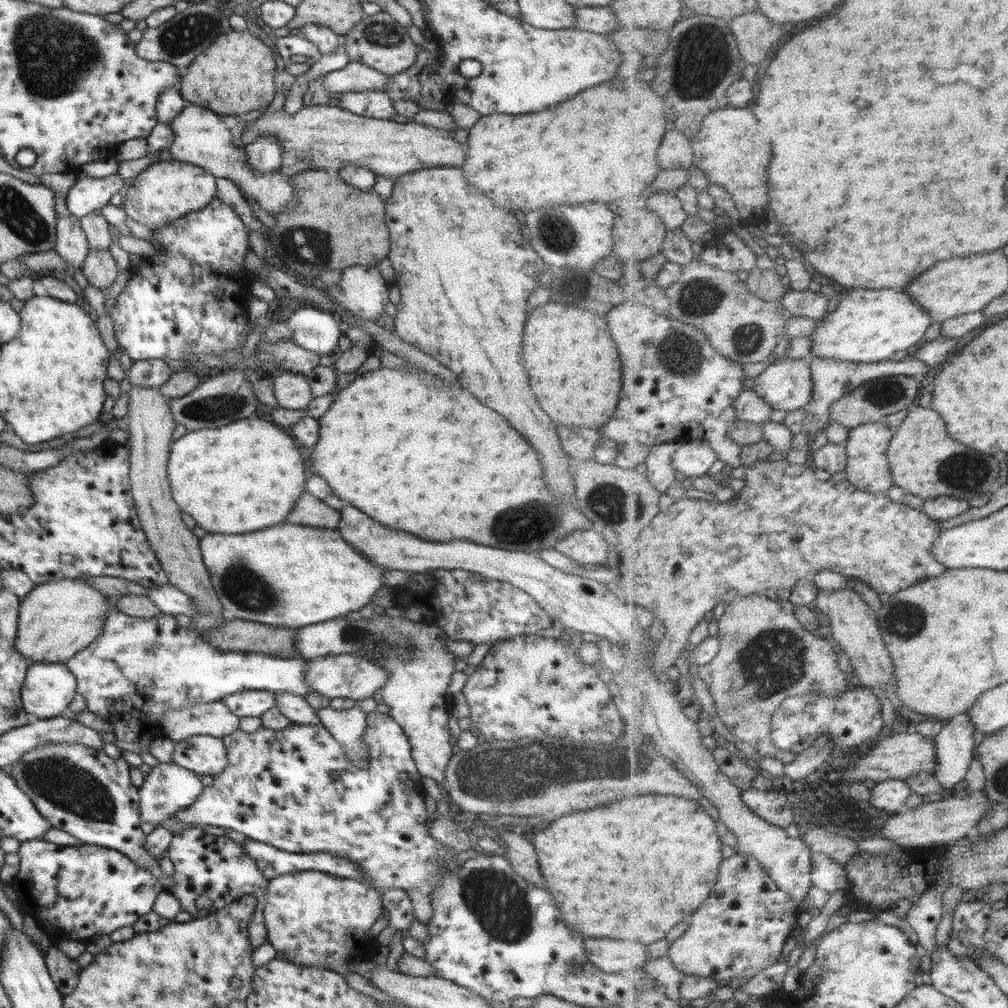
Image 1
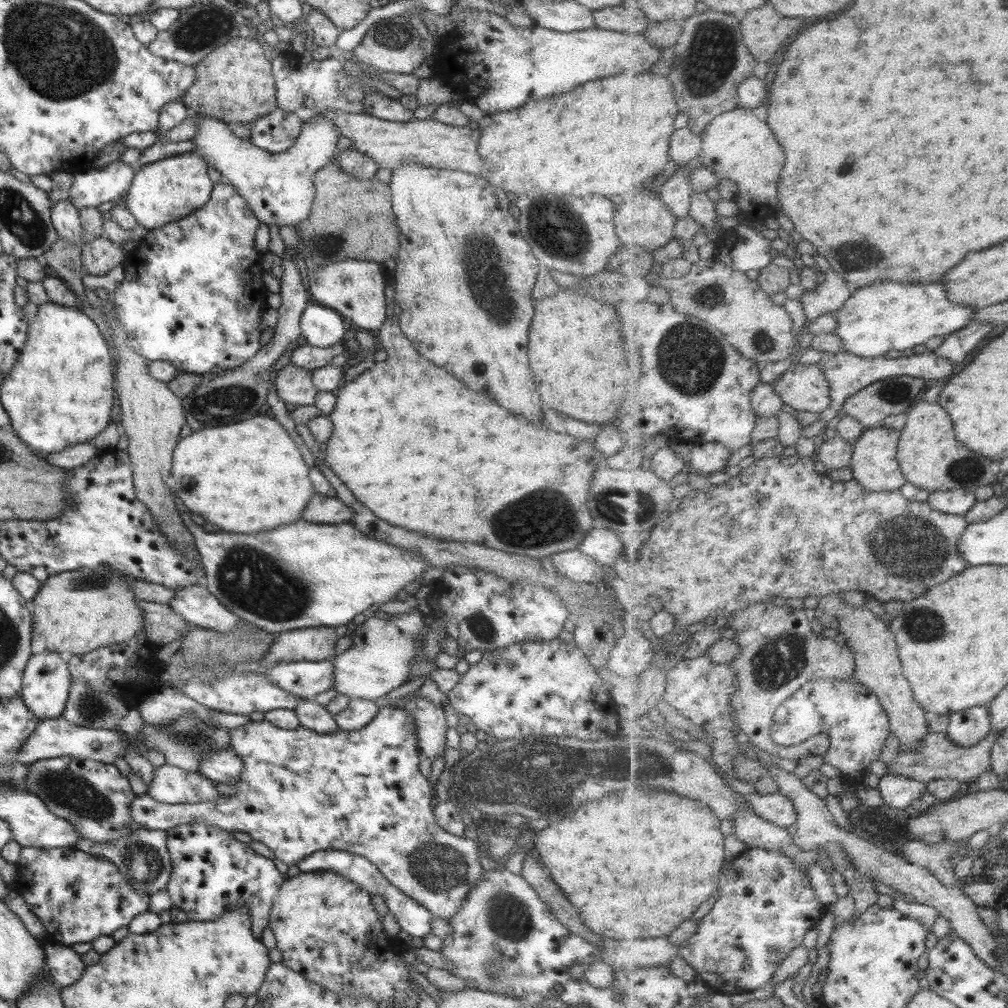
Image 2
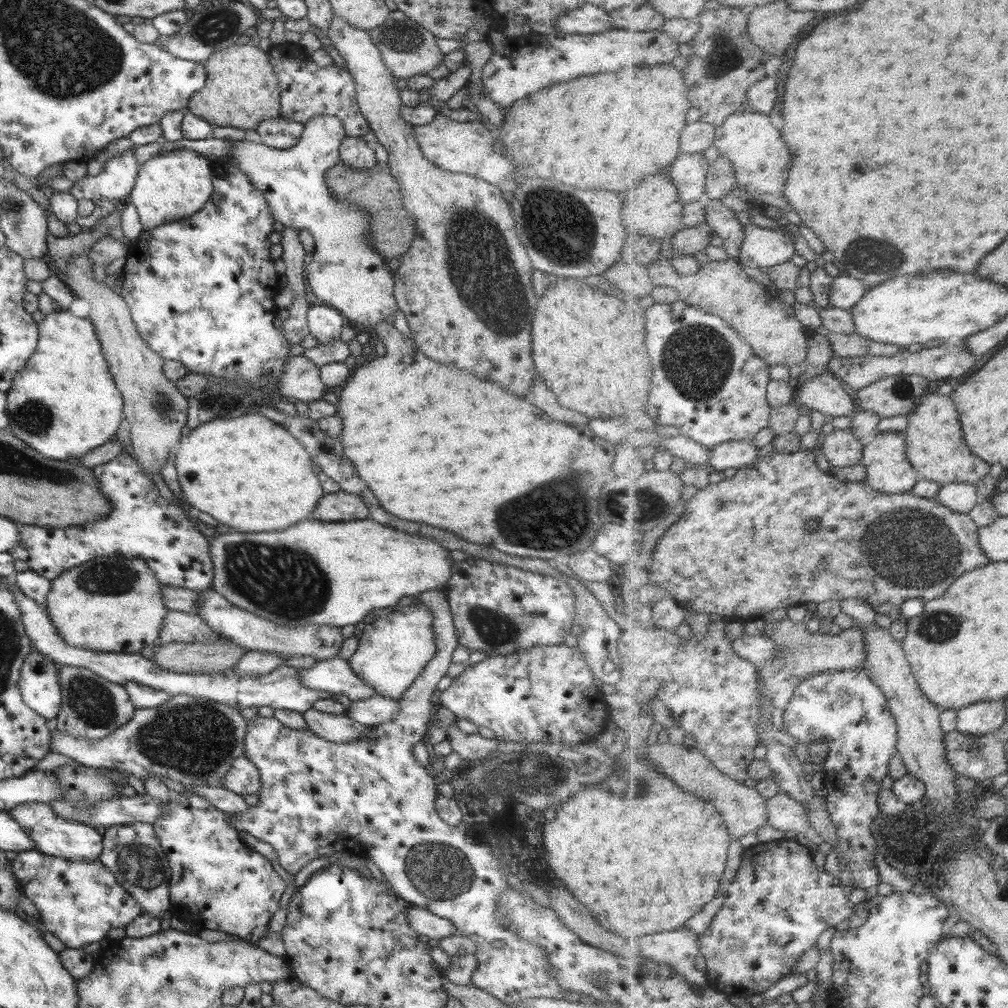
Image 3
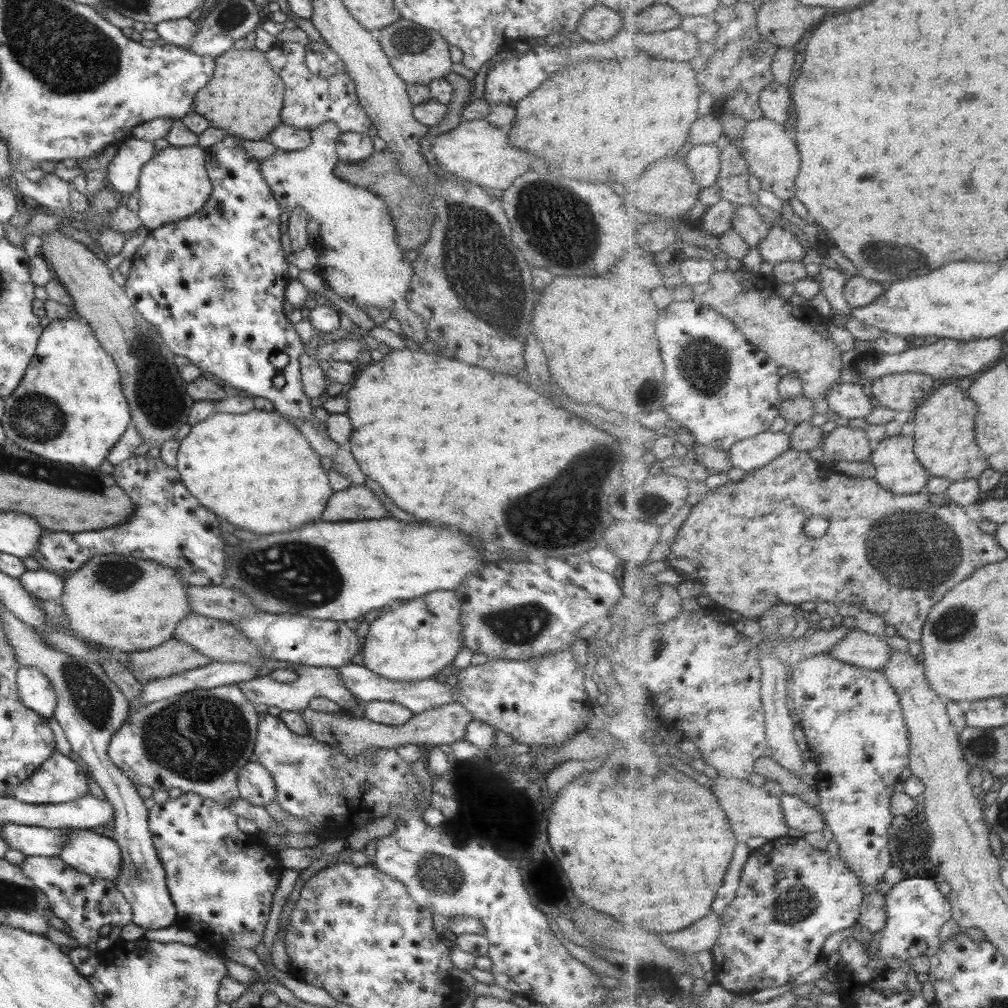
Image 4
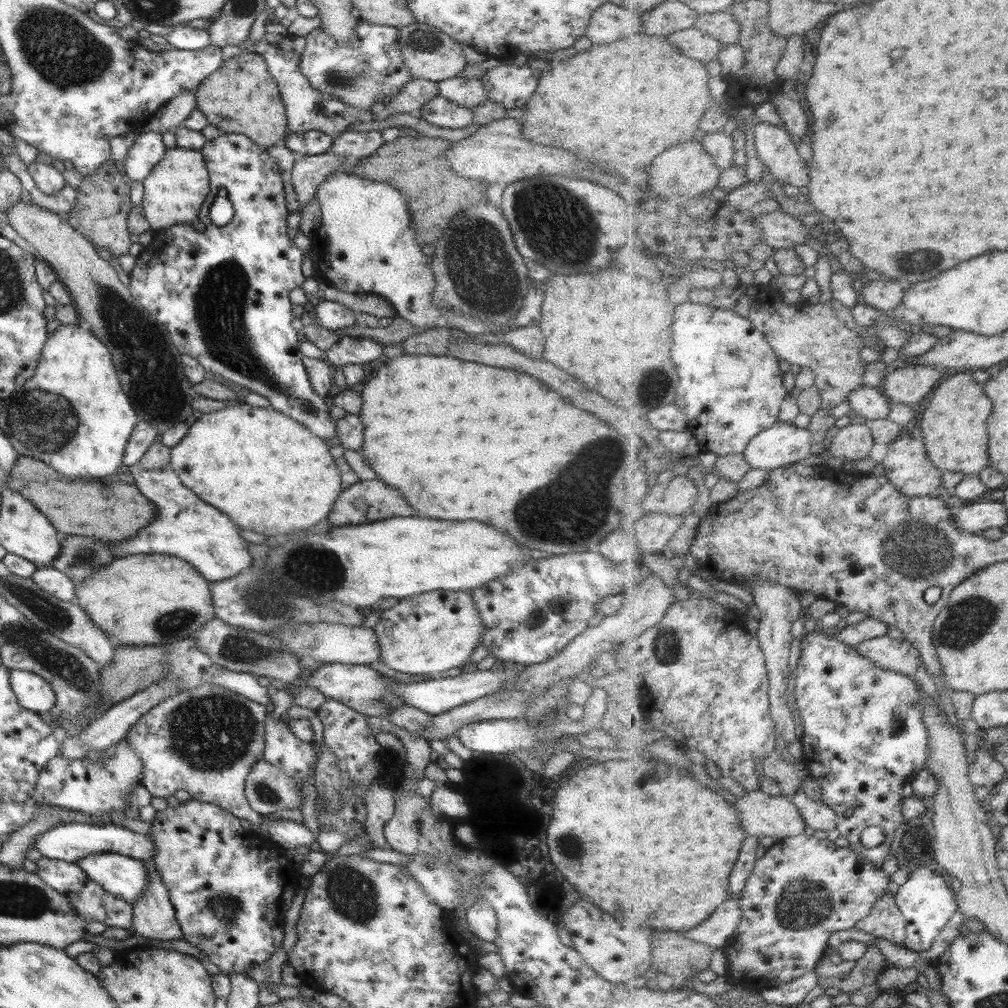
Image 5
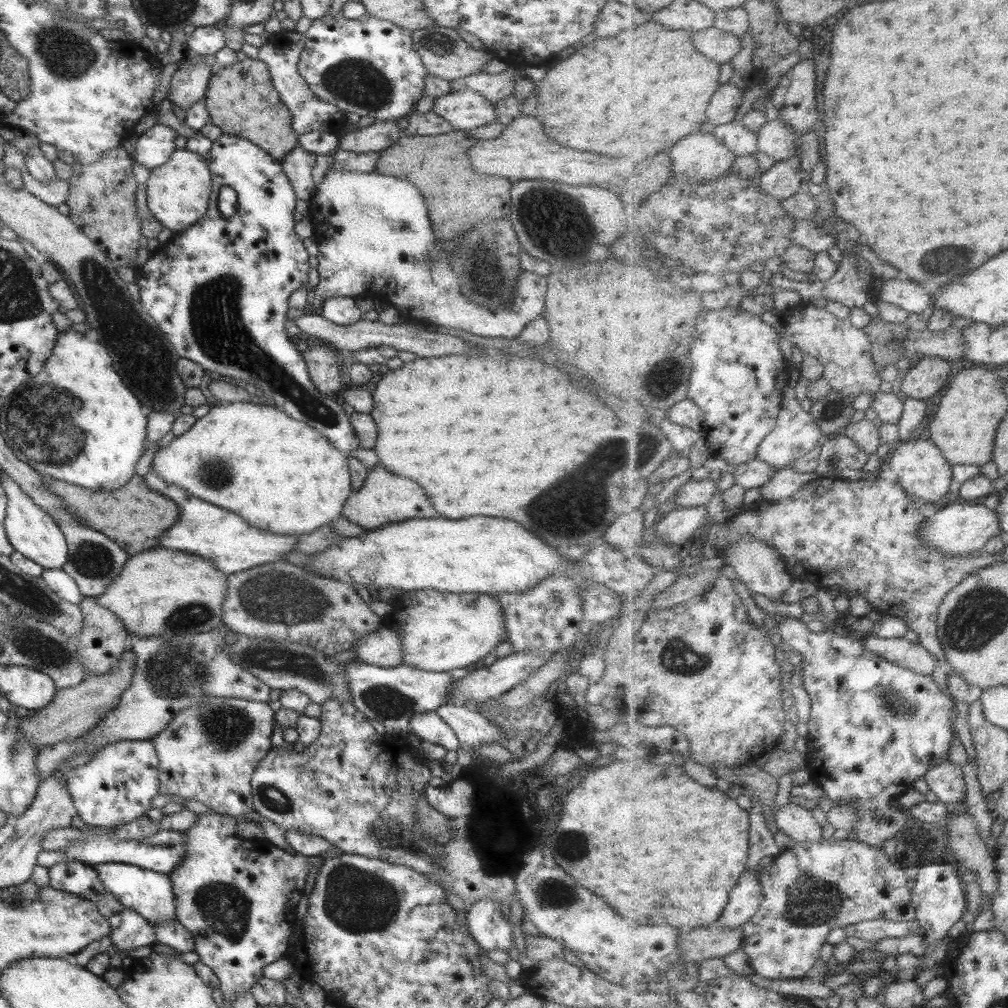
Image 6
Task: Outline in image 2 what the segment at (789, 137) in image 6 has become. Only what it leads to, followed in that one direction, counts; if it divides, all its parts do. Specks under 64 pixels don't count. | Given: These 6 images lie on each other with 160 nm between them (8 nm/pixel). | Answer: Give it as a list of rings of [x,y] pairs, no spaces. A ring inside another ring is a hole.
[[[740,107],[716,116],[701,136],[703,148],[698,159],[703,166],[712,168],[719,178],[736,183],[738,192],[735,200],[747,223],[763,223],[773,216],[779,207],[777,186],[785,164],[785,152],[769,124],[751,114],[751,109]]]

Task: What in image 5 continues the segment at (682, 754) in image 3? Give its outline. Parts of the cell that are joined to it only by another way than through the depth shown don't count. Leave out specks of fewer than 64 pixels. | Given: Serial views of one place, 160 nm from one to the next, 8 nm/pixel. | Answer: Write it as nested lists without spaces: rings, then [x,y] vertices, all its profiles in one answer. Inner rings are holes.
[[[745,790],[744,796],[736,800],[734,807],[740,816],[742,827],[747,835],[759,836],[760,838],[772,836],[777,839],[785,839],[810,832],[799,807],[791,798],[787,798],[787,794],[776,797],[761,790]]]

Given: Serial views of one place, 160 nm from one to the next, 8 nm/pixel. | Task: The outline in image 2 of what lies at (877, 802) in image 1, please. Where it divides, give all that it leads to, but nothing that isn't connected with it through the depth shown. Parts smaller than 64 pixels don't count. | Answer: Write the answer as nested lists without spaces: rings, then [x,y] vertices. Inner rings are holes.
[[[891,772],[880,778],[878,789],[883,795],[885,806],[899,809],[910,807],[911,802],[923,798],[928,792],[927,782]]]

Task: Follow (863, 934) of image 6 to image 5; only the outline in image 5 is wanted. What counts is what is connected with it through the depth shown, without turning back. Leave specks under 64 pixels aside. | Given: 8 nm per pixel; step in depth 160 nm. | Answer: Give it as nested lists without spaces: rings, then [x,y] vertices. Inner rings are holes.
[[[885,893],[873,906],[869,916],[856,924],[857,931],[873,934],[894,943],[903,944],[907,938],[908,922],[897,906],[896,895]]]

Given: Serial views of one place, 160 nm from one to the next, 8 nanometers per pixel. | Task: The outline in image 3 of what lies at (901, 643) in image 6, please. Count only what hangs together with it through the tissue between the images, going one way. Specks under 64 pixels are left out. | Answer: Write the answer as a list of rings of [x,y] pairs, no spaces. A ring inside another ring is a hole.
[[[786,618],[781,622],[767,624],[763,633],[780,646],[778,655],[772,661],[758,665],[758,675],[762,682],[761,696],[769,699],[777,711],[788,707],[797,688],[808,676],[818,672],[859,670],[867,658],[864,634],[856,625],[837,635],[821,634],[818,631],[809,632],[805,628],[805,621],[793,622]]]

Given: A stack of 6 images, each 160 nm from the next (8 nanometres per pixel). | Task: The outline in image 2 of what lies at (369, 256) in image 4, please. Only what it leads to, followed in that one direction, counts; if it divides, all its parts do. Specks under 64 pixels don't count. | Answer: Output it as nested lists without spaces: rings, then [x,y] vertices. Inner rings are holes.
[[[189,114],[196,122],[195,136],[189,140],[206,162],[219,172],[225,183],[231,185],[243,198],[249,211],[259,222],[266,225],[289,226],[309,216],[313,204],[313,173],[332,164],[337,140],[341,137],[330,120],[316,118],[302,125],[295,143],[279,154],[265,152],[247,139],[236,138],[222,120]],[[352,257],[349,260],[332,260],[331,264],[320,264],[315,272],[310,271],[307,276],[309,296],[313,296],[322,307],[334,310],[343,318],[349,318],[360,329],[377,330],[387,319],[383,290],[388,277],[382,263],[355,260]]]

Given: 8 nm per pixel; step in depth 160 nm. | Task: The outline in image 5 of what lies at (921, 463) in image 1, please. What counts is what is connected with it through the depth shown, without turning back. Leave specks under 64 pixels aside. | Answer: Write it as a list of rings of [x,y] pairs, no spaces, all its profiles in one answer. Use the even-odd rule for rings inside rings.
[[[955,372],[947,377],[932,394],[928,407],[920,413],[920,429],[924,437],[924,443],[932,463],[942,471],[952,470],[953,472],[963,472],[966,475],[979,475],[989,464],[989,431],[988,420],[991,418],[993,402],[991,398],[983,392],[983,384],[975,382],[971,374],[965,372]]]

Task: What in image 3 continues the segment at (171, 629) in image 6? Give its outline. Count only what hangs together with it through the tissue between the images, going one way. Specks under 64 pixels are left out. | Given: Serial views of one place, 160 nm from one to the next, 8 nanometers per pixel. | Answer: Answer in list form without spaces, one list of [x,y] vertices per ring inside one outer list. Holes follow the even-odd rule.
[[[96,557],[79,564],[50,581],[51,586],[45,597],[44,607],[51,625],[60,639],[75,648],[85,648],[97,652],[133,654],[141,648],[155,644],[163,624],[167,608],[161,600],[161,586],[155,575],[149,571],[143,560],[131,561],[116,557]]]

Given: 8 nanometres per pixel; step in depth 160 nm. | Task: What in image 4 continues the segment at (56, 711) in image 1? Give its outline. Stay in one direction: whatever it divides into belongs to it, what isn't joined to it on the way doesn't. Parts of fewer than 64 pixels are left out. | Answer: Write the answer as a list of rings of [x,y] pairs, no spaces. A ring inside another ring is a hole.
[[[32,666],[19,667],[16,672],[16,688],[25,708],[30,708],[46,719],[53,716],[57,698],[41,671]]]

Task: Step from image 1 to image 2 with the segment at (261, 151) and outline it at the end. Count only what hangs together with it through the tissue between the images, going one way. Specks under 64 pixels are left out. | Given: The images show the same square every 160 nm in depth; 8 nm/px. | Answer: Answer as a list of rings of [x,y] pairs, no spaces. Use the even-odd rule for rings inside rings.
[[[277,107],[253,120],[248,142],[271,154],[285,152],[295,143],[302,128],[301,124],[302,120],[297,115]]]

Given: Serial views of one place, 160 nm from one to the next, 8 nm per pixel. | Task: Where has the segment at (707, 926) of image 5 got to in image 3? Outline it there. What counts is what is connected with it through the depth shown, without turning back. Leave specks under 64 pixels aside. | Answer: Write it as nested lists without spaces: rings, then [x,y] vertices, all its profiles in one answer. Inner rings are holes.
[[[684,927],[677,932],[661,932],[638,938],[640,954],[650,965],[662,964],[684,976],[698,989],[709,988],[705,972],[695,968],[695,958],[701,955],[701,935]]]

